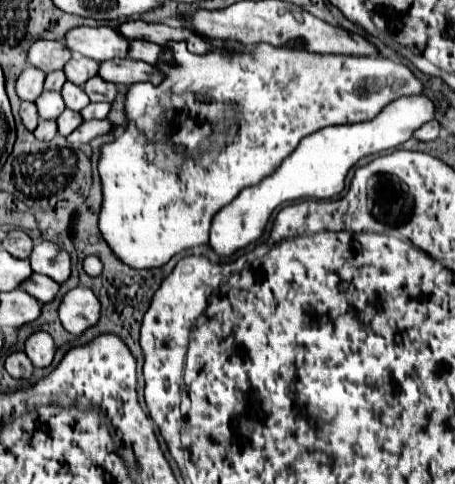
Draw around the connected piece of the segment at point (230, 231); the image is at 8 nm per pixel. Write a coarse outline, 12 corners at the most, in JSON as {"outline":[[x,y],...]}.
{"outline":[[425,95],[377,119],[301,139],[279,169],[243,189],[211,223],[231,257],[261,239],[283,201],[331,199],[363,157],[433,119]]}

